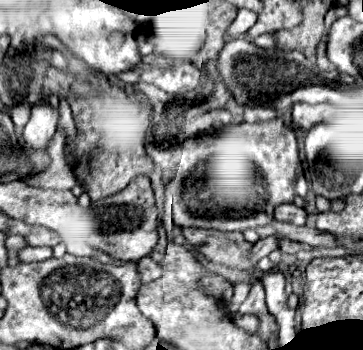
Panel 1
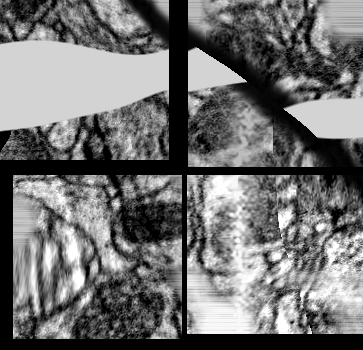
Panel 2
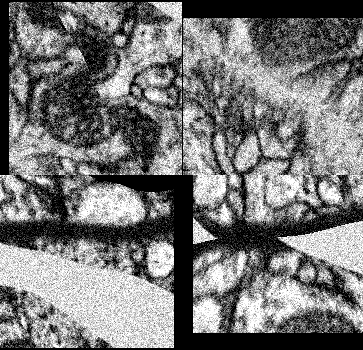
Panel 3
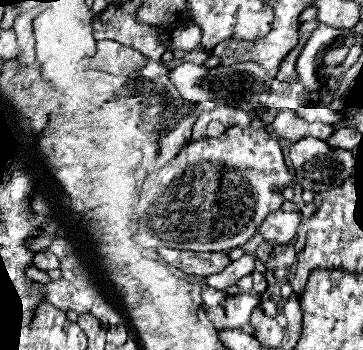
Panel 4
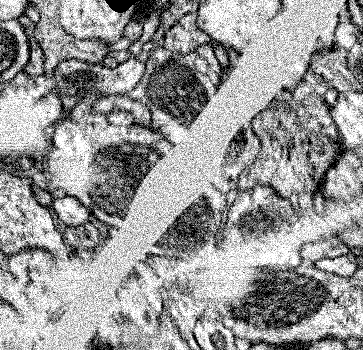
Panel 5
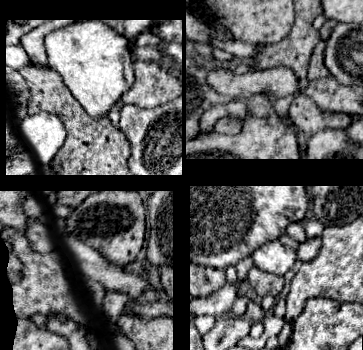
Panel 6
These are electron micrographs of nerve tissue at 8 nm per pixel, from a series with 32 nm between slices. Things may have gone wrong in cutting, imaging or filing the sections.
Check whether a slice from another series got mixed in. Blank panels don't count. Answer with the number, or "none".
none

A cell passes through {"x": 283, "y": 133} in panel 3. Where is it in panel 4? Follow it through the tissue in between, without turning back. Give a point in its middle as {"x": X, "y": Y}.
{"x": 211, "y": 296}

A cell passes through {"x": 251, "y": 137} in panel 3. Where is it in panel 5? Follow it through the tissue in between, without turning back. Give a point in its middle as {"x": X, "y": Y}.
{"x": 109, "y": 335}

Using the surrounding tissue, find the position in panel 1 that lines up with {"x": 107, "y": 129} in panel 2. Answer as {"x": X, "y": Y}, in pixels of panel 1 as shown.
{"x": 85, "y": 129}

